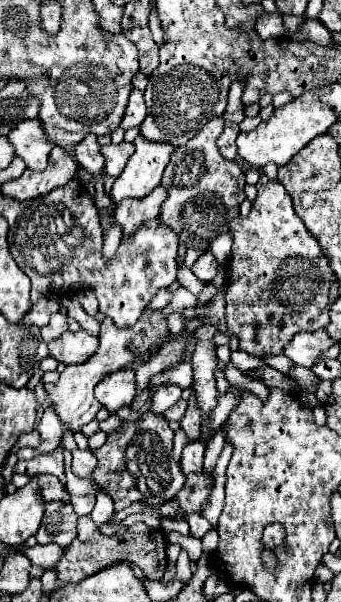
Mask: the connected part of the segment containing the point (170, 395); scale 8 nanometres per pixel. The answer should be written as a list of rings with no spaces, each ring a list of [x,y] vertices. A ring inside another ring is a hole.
[[[172,384],[158,386],[156,394],[154,394],[154,402],[152,402],[152,412],[162,414],[164,410],[168,410],[172,404],[176,404],[180,400],[180,394],[182,394],[182,390],[178,386],[172,386]]]

